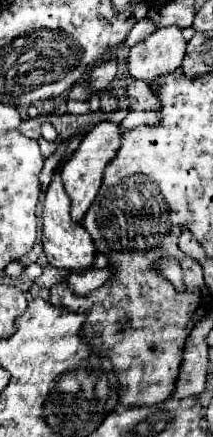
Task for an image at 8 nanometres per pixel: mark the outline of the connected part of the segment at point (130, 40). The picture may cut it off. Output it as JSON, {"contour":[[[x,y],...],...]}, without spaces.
{"contour":[[[141,19],[141,21],[137,21],[137,23],[131,27],[131,31],[129,31],[129,35],[125,37],[123,45],[131,49],[133,45],[141,43],[147,35],[151,35],[155,29],[157,29],[157,25],[155,25],[153,21],[149,21],[149,19]]]}

